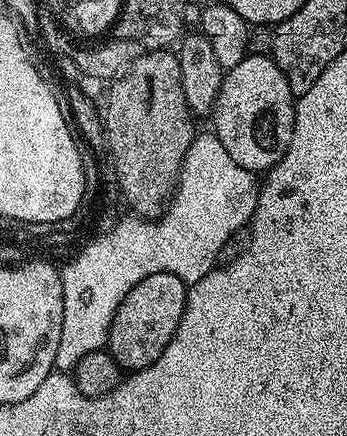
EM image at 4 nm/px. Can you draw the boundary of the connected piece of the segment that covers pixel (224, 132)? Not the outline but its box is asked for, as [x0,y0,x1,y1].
[211,55,296,171]

